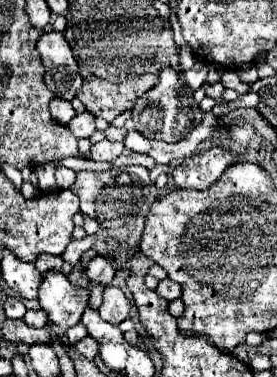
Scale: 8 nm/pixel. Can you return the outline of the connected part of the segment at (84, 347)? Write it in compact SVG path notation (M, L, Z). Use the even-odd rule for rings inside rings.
M86 336L86 338L80 340L78 344L74 344L74 348L76 348L80 354L84 354L88 360L94 360L94 358L98 356L98 346L96 346L96 342L92 342L90 336Z

